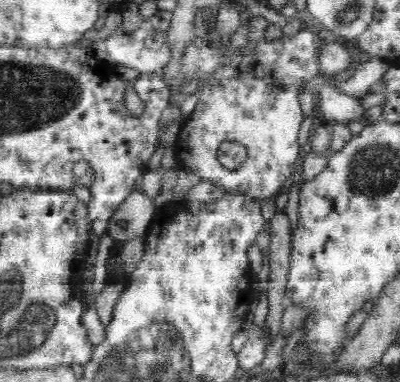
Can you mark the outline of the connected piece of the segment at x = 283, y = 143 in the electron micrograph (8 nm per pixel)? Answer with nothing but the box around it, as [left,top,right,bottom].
[172,28,322,201]

